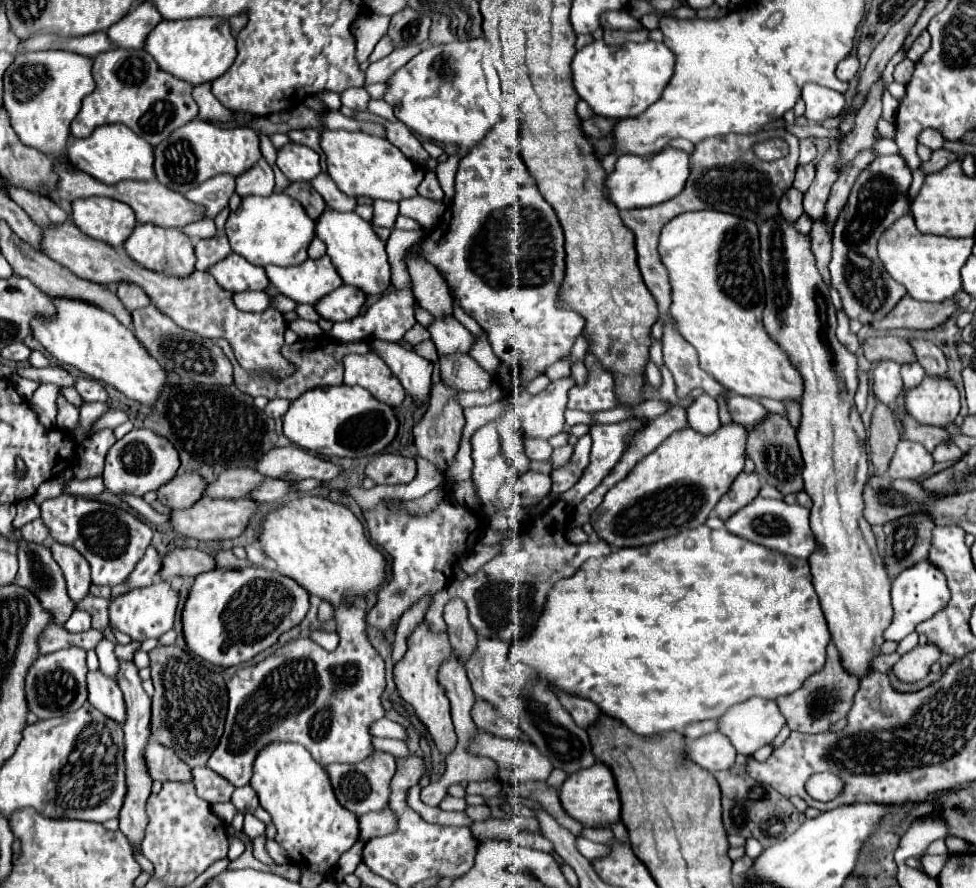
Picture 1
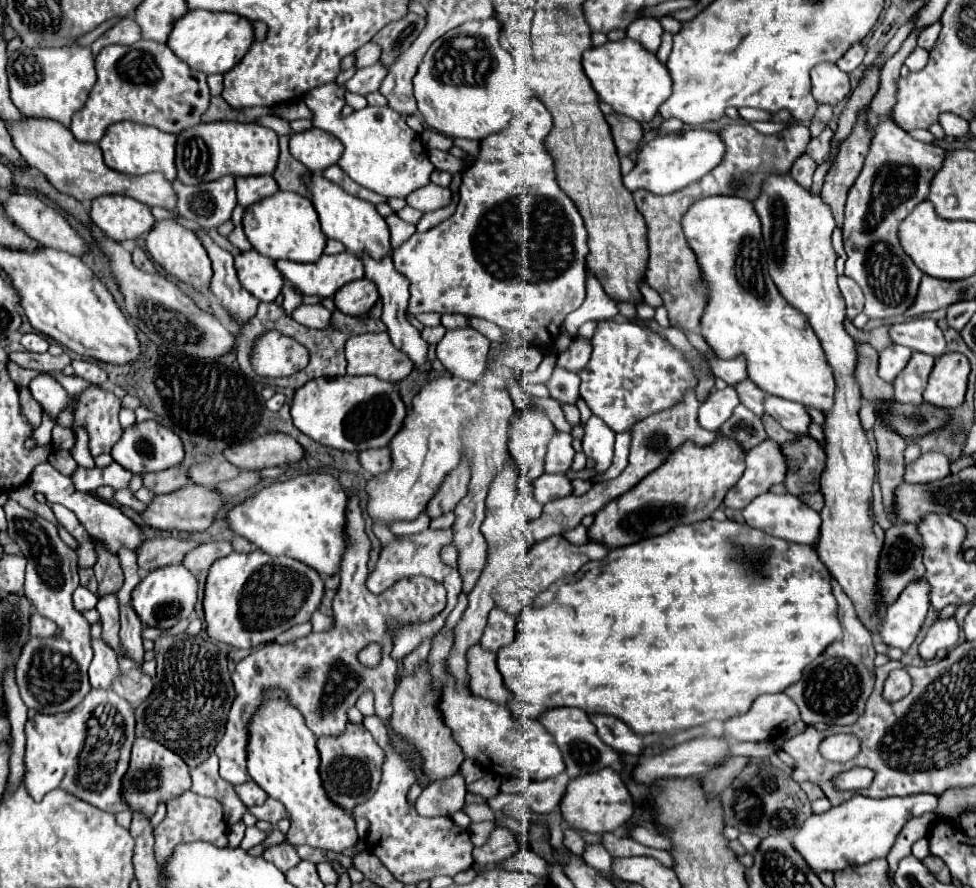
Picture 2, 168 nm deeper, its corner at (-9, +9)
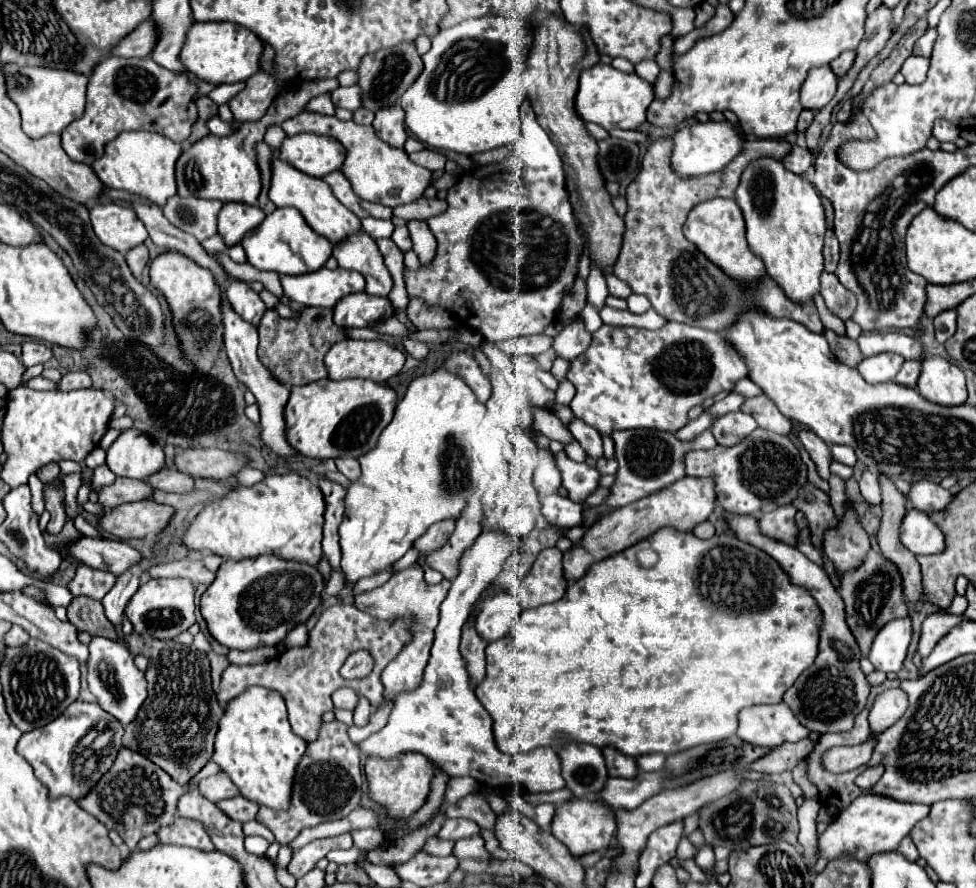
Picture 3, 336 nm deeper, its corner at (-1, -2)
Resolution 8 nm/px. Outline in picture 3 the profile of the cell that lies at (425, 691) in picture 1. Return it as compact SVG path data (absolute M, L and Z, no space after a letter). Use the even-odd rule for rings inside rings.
M403 754L403 758L395 758L395 762L379 762L379 758L371 758L365 762L365 776L369 798L381 804L395 820L407 820L427 800L427 788L431 786L431 762L421 754Z

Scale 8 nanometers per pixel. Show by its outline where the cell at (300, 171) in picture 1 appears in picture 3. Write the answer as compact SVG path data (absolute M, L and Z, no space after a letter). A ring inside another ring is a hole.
M299 134L283 140L279 158L309 176L323 178L341 168L345 160L345 148L331 136Z

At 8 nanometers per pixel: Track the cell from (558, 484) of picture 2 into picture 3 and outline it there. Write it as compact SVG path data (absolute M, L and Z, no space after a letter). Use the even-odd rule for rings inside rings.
M553 494L547 496L543 502L543 516L559 528L573 528L573 526L583 526L583 512L585 508L581 504L571 502L565 496Z

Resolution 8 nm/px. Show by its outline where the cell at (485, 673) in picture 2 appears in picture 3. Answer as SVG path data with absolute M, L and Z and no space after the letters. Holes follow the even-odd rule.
M469 618L463 626L461 654L467 658L467 670L471 670L471 682L475 682L475 686L485 676L485 646L487 642L475 630L475 620Z

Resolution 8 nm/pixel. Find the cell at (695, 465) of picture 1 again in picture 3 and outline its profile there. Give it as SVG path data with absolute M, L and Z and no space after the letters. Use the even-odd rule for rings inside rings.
M681 478L669 488L641 498L639 502L627 504L613 514L603 516L595 522L595 526L587 528L585 536L573 544L571 550L563 554L563 576L567 582L575 582L585 576L587 568L599 560L605 560L625 548L637 544L639 540L651 536L655 530L671 526L679 532L691 532L699 522L705 522L715 506L715 482L711 478Z

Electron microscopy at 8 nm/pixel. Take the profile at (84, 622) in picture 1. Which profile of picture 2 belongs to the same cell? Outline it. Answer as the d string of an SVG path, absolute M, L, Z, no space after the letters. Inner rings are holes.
M77 587L77 591L73 593L73 603L75 603L75 609L83 613L83 611L89 611L89 609L95 609L97 597L91 591L87 591L85 587Z

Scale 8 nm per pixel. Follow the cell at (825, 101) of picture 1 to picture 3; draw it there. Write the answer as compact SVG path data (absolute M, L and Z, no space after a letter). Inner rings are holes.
M829 66L811 68L807 80L801 86L801 104L809 110L821 110L833 96L837 88L837 76L831 74Z

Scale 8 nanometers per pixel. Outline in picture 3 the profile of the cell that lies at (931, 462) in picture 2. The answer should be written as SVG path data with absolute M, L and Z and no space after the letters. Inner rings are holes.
M923 478L911 486L909 498L913 506L923 512L945 512L953 500L953 494L939 484Z

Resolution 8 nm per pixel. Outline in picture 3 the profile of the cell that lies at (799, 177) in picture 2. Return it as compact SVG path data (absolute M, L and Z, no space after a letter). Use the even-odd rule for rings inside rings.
M793 146L791 154L787 154L783 158L783 164L787 166L787 170L795 172L795 174L803 174L813 162L813 156L809 152L809 148L801 148L801 146Z

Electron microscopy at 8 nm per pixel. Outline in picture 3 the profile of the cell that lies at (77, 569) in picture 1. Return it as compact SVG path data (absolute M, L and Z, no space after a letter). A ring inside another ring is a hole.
M61 476L43 486L43 498L45 498L45 510L51 514L51 520L47 524L47 532L55 534L63 528L65 518L67 518L65 508L63 508L65 488L63 488L63 478Z

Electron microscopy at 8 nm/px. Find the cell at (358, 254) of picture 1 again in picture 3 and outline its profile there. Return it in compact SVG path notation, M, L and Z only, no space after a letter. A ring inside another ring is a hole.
M273 158L271 162L271 188L269 188L269 200L277 206L277 208L285 208L285 206L293 206L297 208L303 218L307 220L307 224L319 232L321 236L329 238L331 244L341 242L343 238L351 236L353 232L361 230L361 220L347 210L331 192L331 188L327 186L327 182L323 182L321 178L311 178L307 174L303 174L301 170L293 168L291 164Z

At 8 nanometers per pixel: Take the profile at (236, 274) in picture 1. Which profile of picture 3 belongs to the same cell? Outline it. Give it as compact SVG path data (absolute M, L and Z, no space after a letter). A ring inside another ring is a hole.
M237 280L237 282L229 284L229 288L227 288L225 294L227 294L229 306L231 306L245 322L249 322L249 324L253 324L253 326L259 326L259 322L261 322L267 306L265 306L265 302L259 298L257 292L253 292L245 282Z

